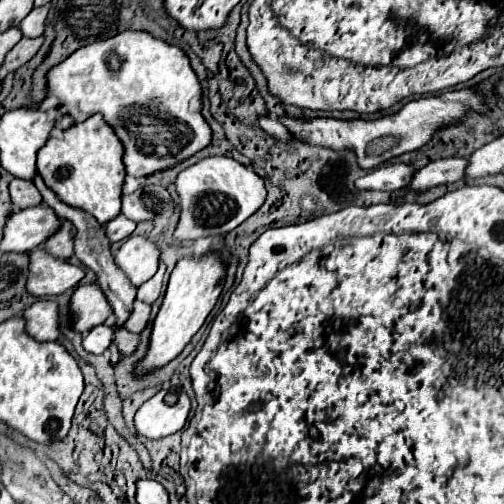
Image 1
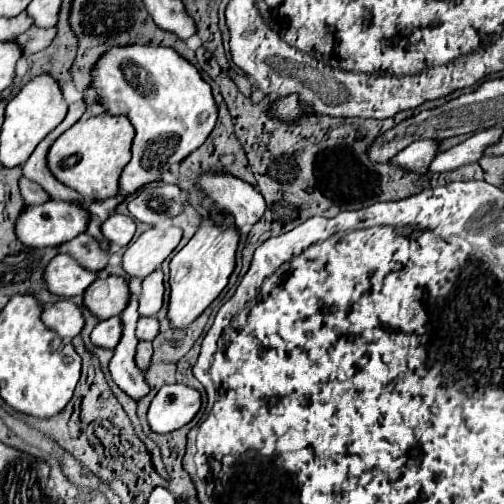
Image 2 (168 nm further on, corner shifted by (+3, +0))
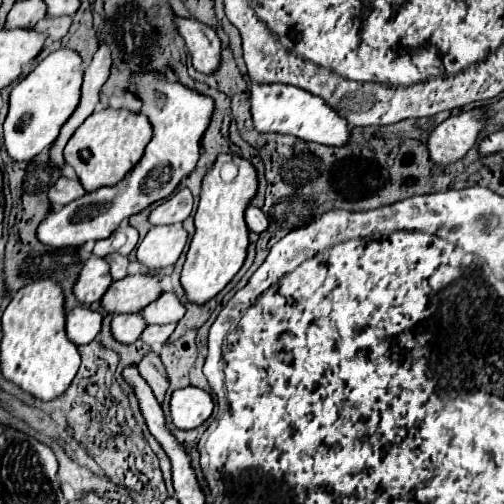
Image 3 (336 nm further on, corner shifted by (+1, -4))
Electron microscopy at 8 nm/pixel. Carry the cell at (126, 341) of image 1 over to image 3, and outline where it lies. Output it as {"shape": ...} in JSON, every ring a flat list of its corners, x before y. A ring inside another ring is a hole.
{"shape":[[150,350,138,364,138,370,142,374,142,378,150,384,150,388,154,390,158,402,164,400,164,394,168,390,168,376,166,376,166,370,162,366,162,360,160,360,160,354]]}

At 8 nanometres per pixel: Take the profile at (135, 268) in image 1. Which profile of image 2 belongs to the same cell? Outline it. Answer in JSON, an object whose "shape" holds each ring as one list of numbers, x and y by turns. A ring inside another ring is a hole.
{"shape":[[170,226,166,232,150,228,128,244,122,266,130,278,146,278,152,274,180,244,182,230]]}

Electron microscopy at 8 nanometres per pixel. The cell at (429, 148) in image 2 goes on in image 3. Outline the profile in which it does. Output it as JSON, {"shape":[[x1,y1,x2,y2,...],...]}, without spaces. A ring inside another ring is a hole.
{"shape":[[478,108,444,120,428,136,426,148,430,160,440,166,454,164,476,144,478,132,482,128,484,128,482,110]]}

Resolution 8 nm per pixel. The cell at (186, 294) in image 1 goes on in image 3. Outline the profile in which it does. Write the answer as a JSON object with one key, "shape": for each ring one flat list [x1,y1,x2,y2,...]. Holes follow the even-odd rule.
{"shape":[[230,154,218,156,212,170,204,176,200,204,194,214,196,234,190,242,186,262,180,274,180,284,186,292,186,298,192,304,202,306,208,300,212,300,242,268,248,248,248,226,244,222,244,210,254,198,254,194,256,194,256,170,248,160,240,156],[226,162,234,162,238,166,238,176,232,182,224,182,220,178,220,168]]}

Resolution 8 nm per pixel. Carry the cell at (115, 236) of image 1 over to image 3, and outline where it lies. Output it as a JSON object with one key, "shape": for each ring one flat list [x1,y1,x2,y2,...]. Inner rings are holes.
{"shape":[[122,224,120,228,116,228,108,238,104,240,98,240,96,246,94,246,94,254,96,256,106,256,106,254,112,254,112,252,118,252,122,256,128,256,134,246,138,242,138,230,132,228,130,224]]}

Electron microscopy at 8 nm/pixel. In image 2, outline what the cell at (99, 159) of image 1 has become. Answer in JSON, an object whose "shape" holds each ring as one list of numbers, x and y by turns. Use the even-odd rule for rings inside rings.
{"shape":[[100,114,88,120,78,120,52,144,48,152,48,166,60,182,74,188,82,198,106,200,118,194,118,178,130,162,132,140,134,126,126,116]]}

